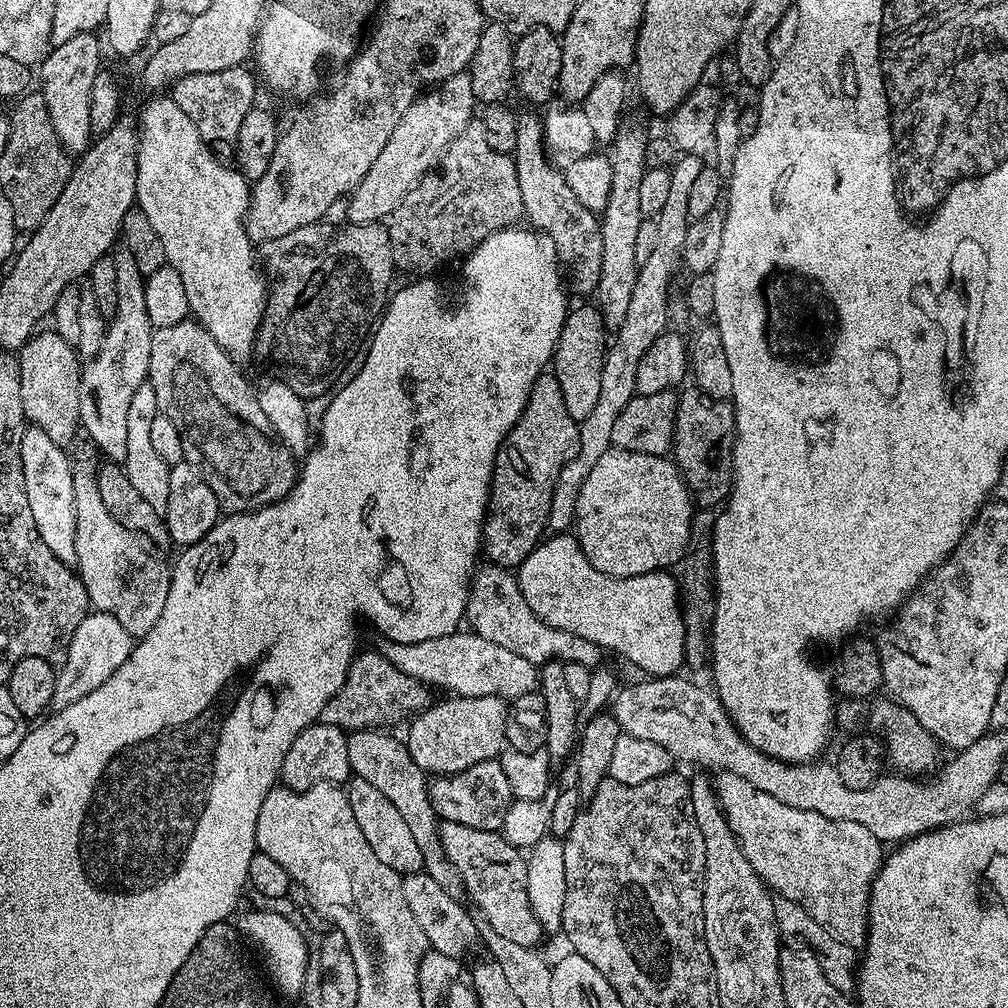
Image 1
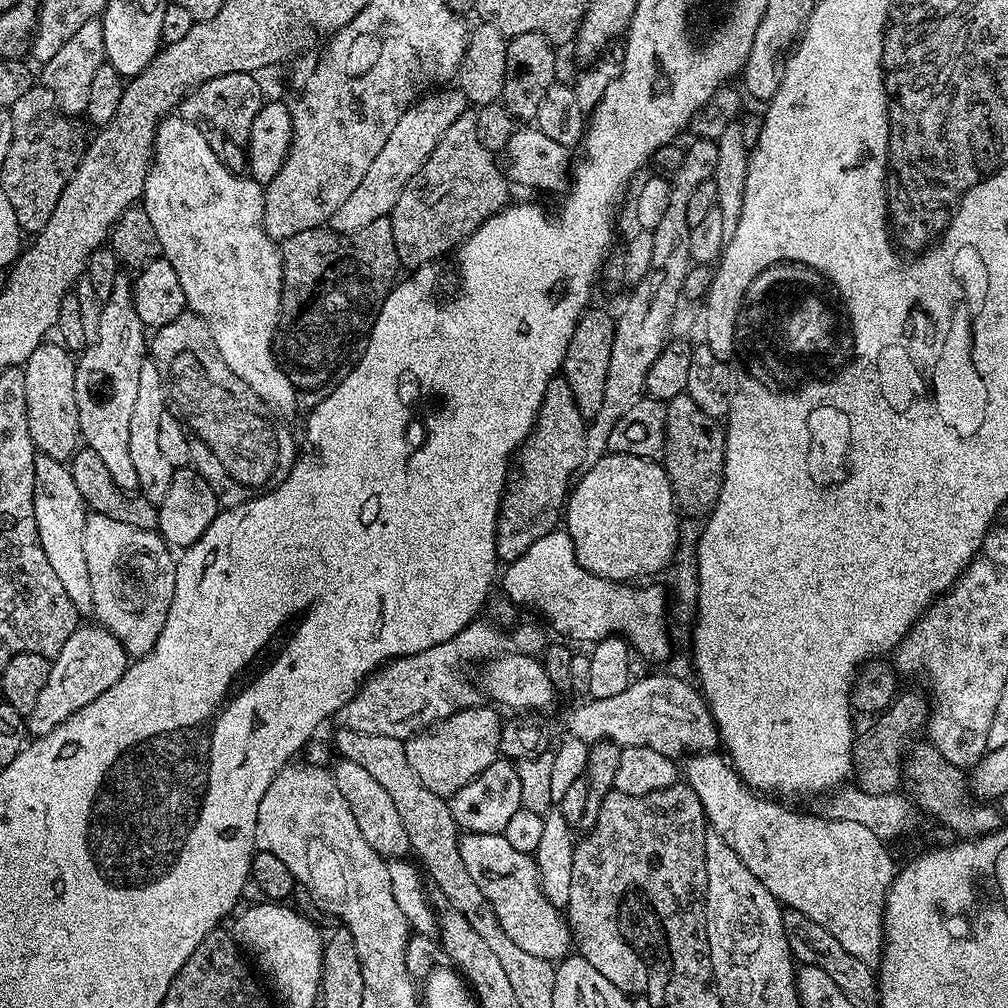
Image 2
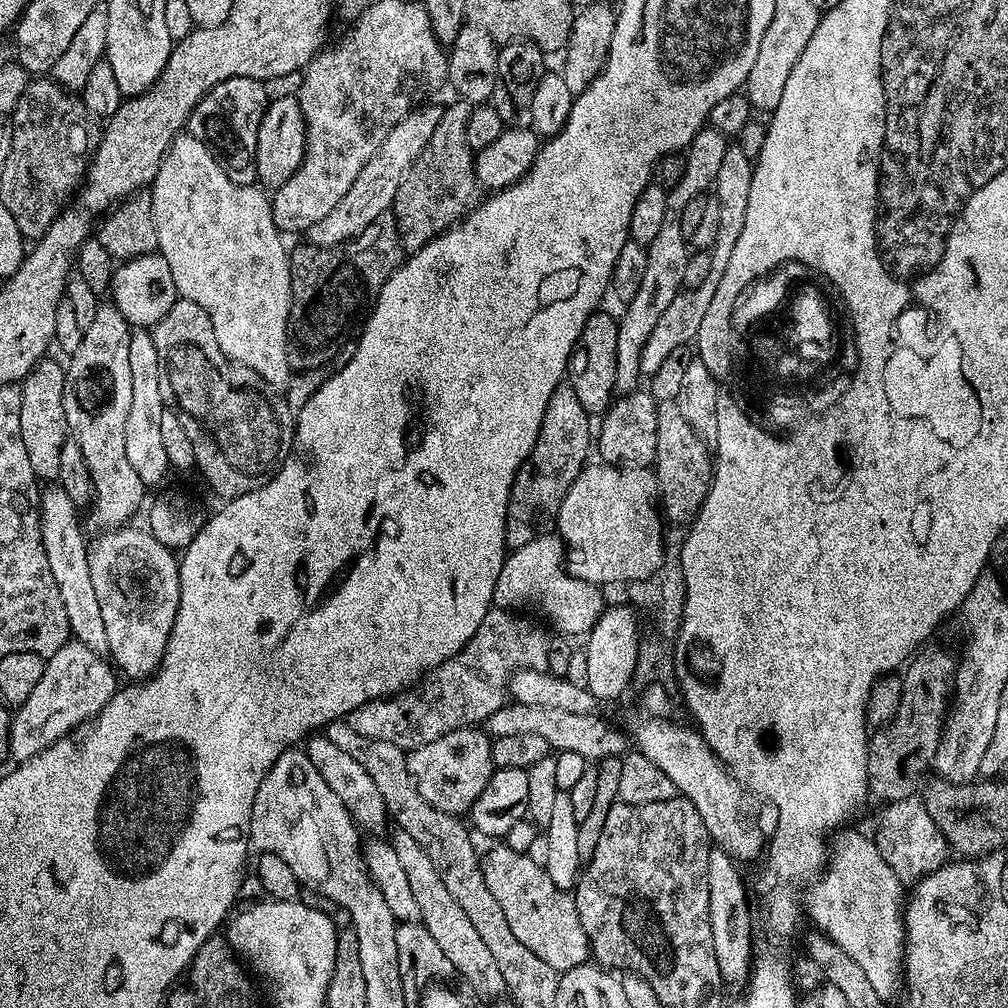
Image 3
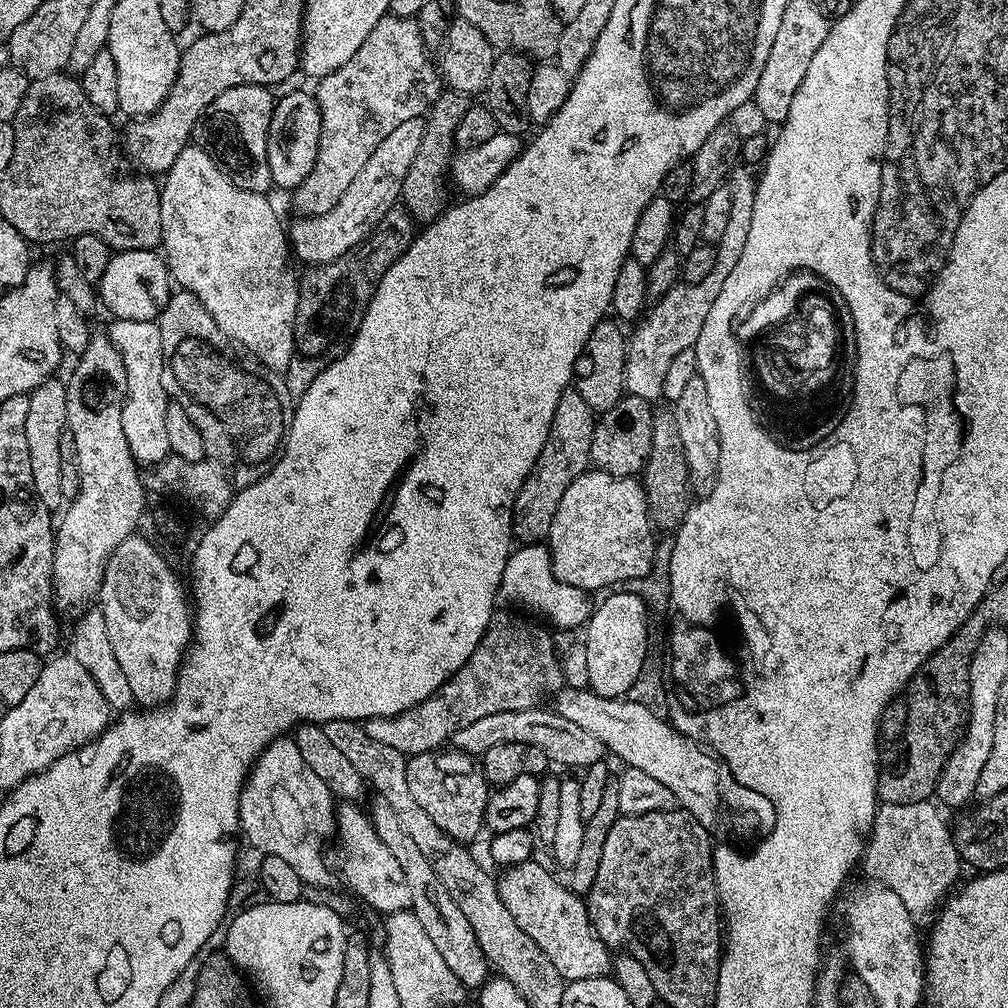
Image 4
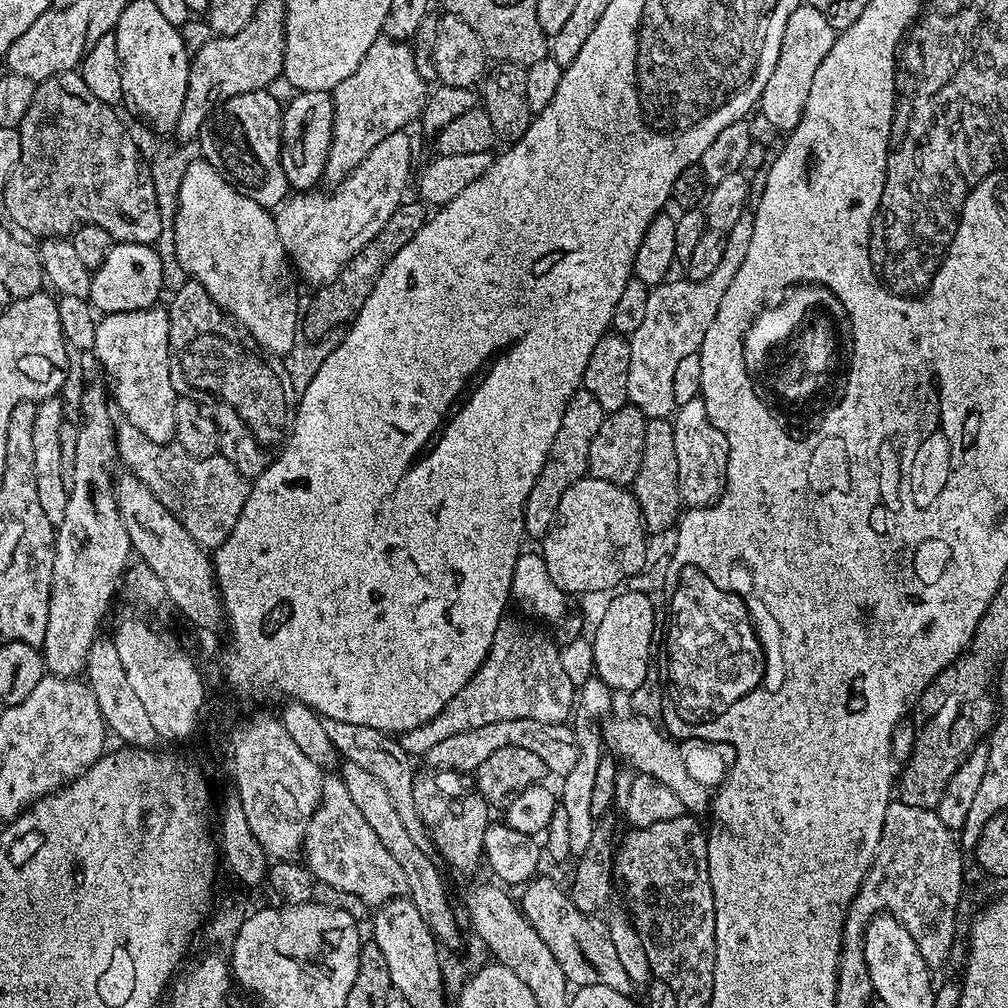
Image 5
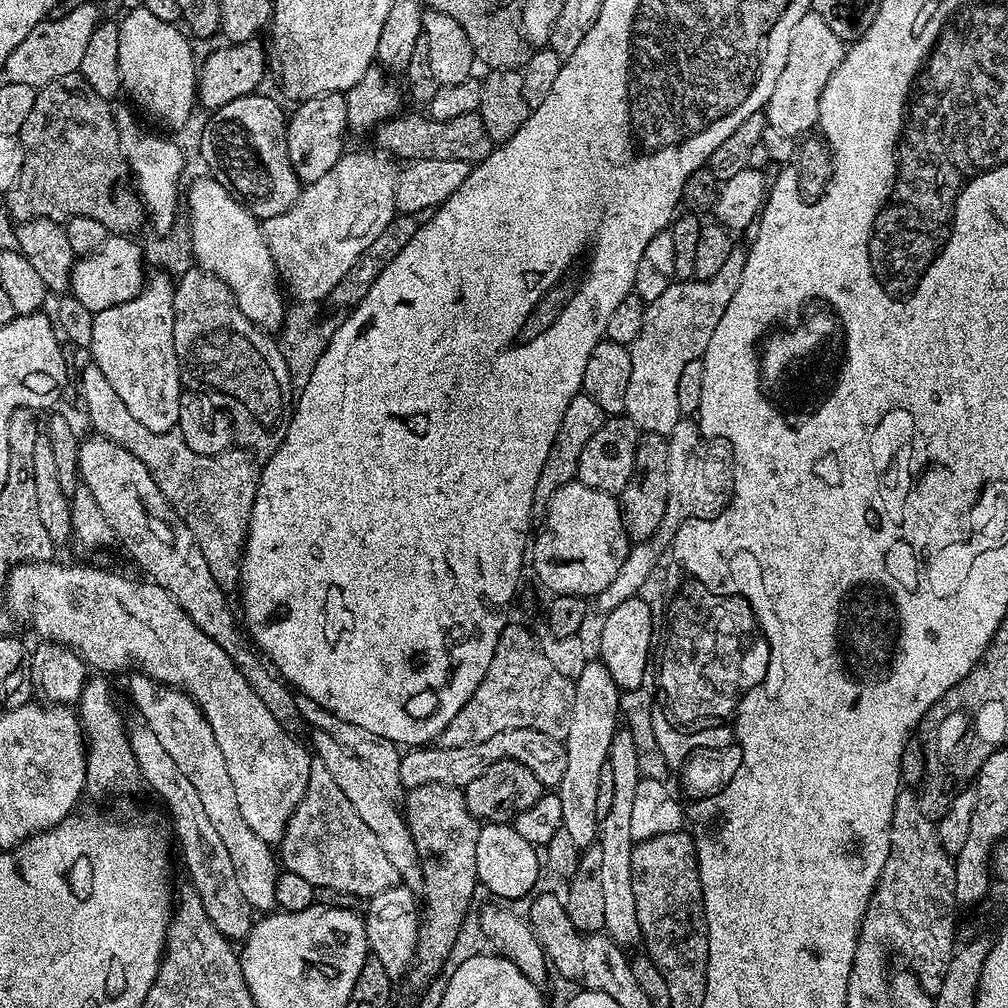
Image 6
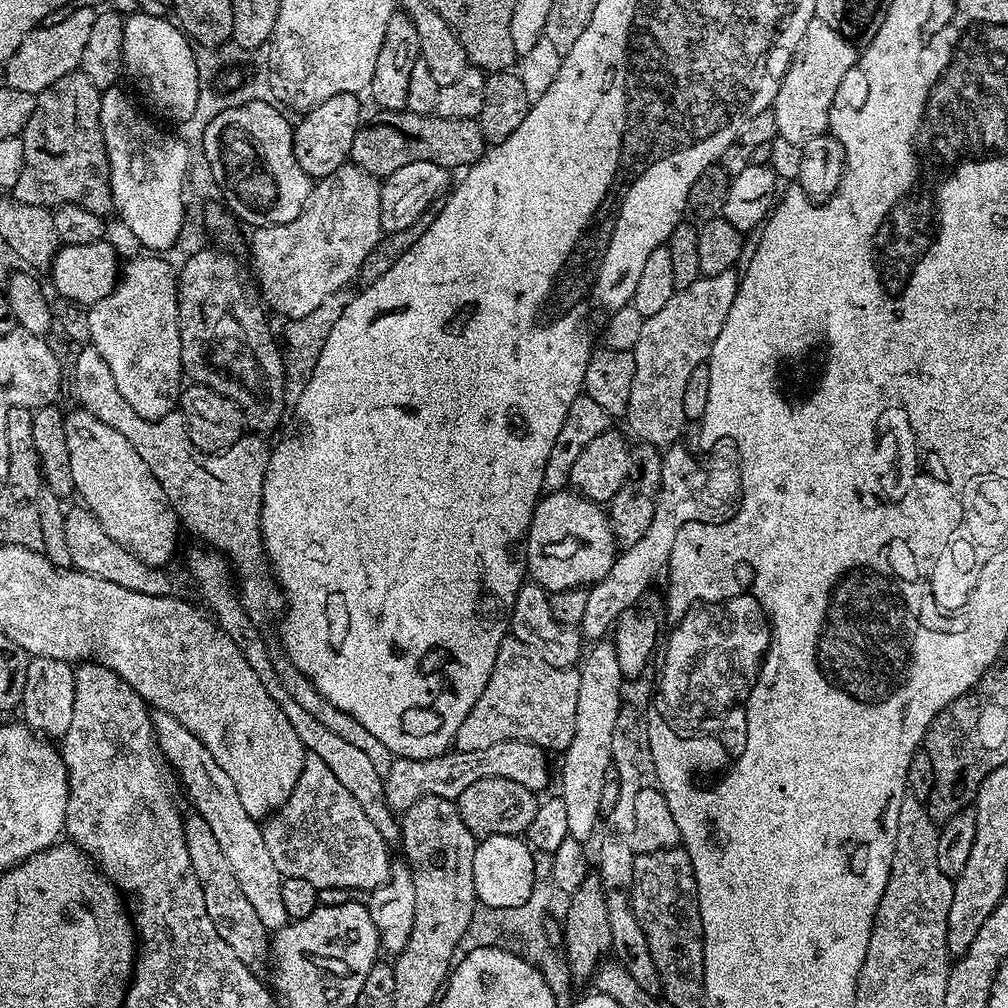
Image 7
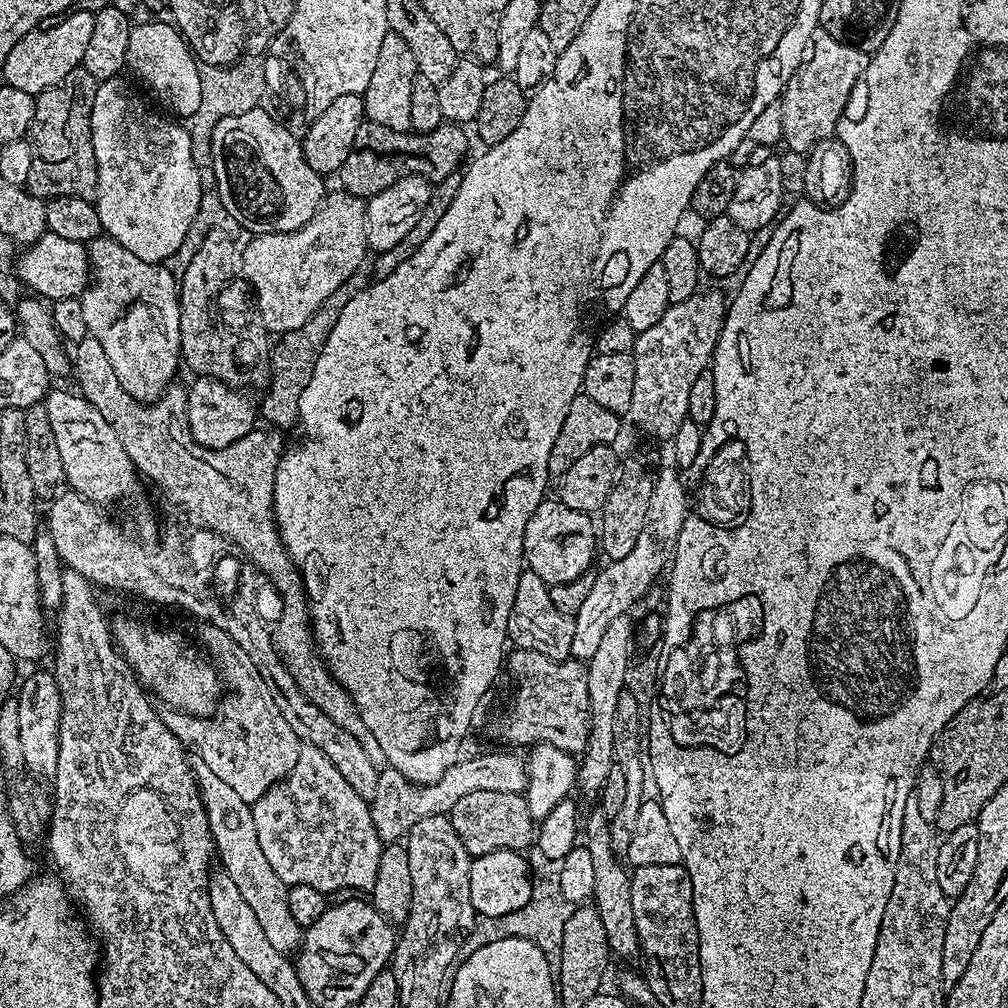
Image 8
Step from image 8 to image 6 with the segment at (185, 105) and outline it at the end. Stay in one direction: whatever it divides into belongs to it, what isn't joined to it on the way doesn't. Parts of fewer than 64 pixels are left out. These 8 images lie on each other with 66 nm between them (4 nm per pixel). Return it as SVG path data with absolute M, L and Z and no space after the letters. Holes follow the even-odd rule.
M134 8L127 13L128 28L120 33L120 66L125 73L133 76L133 80L126 84L126 92L129 92L146 111L152 116L168 116L173 126L181 126L194 114L194 104L183 100L183 96L195 97L198 92L198 80L195 75L183 80L180 71L192 64L192 48L184 44L185 33L175 32L177 29L171 24L159 21L150 14L148 9ZM184 35L184 36L183 36ZM152 43L156 43L156 49L152 49ZM168 72L169 80L160 76Z

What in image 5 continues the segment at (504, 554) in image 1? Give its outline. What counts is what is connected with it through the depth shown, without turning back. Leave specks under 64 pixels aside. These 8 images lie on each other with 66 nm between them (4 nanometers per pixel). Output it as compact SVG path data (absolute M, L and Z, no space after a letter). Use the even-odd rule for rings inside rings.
M578 390L570 398L562 414L562 426L558 426L558 434L552 439L546 462L524 503L524 531L529 537L542 538L548 533L556 517L562 494L566 494L566 490L574 481L585 479L590 442L594 442L594 434L598 434L598 426L602 426L605 415L602 406L594 402L594 394Z

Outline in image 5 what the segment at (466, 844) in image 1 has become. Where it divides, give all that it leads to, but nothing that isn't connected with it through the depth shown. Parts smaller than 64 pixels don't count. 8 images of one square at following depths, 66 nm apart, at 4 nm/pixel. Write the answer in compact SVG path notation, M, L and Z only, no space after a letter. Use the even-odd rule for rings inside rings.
M533 878L523 885L521 896L518 896L520 911L526 922L538 930L538 938L550 946L550 954L562 966L562 974L566 974L569 985L585 988L586 986L610 986L610 990L618 990L618 994L632 996L634 984L622 970L618 962L617 951L610 940L607 923L595 915L578 910L572 904L567 891L559 888L552 880Z

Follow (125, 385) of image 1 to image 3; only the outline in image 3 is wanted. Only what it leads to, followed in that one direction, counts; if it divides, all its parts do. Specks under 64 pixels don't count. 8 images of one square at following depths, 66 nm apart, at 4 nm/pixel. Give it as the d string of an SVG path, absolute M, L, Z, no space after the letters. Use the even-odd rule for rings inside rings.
M100 302L97 306L97 313L94 322L90 326L84 328L84 337L82 338L82 346L78 346L76 352L71 353L67 357L66 367L64 370L64 409L66 410L66 422L71 439L76 440L78 446L81 447L82 456L85 458L86 464L89 466L90 476L92 478L93 498L90 505L89 516L86 516L87 523L94 527L100 528L96 530L111 530L113 528L122 528L129 523L128 520L136 511L145 503L144 492L146 486L142 482L142 478L138 478L138 473L134 470L134 466L130 466L130 458L126 458L126 418L130 418L130 402L134 394L134 386L130 378L130 338L132 337L133 329L130 327L127 318L125 318L112 302Z

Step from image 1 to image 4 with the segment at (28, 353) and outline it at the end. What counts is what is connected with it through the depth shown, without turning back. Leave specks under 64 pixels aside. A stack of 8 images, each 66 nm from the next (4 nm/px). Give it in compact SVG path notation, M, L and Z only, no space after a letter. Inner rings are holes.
M53 378L39 384L28 396L30 411L26 414L25 426L26 447L30 449L30 474L34 474L34 490L38 498L50 510L63 509L66 504L62 492L61 441L62 434L68 426L67 393L65 381Z

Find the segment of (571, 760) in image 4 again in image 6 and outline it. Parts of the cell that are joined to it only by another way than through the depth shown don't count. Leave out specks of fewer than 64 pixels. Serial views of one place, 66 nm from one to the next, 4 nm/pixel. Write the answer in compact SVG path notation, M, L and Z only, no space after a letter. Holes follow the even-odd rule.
M519 728L518 730L502 730L502 734L494 734L494 738L486 738L486 742L467 744L457 748L409 747L400 758L400 782L408 790L427 784L444 784L447 788L462 790L467 784L474 782L474 778L478 778L482 770L486 770L492 764L505 762L526 766L548 790L559 786L562 782L562 774L566 774L566 750L561 741L550 738L538 730Z

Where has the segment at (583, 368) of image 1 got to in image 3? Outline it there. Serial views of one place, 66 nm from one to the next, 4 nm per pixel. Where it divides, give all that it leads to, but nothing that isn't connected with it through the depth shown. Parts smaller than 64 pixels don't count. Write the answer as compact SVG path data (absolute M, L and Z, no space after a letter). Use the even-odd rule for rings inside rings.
M597 310L586 322L582 334L578 338L572 357L568 360L566 373L567 383L571 384L574 394L578 394L578 402L582 402L582 410L586 410L589 417L600 418L607 413L614 403L616 392L616 359L618 358L618 330L617 317L611 316L605 310Z

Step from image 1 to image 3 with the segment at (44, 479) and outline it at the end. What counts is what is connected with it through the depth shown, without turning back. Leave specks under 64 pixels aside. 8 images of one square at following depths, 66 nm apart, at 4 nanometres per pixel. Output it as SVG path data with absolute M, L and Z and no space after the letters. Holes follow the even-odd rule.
M48 486L41 491L42 544L46 550L46 560L50 562L50 574L54 574L54 582L58 582L58 594L62 594L62 606L66 606L66 618L70 622L72 636L78 642L90 646L90 650L104 654L108 651L106 622L102 622L102 610L98 610L98 597L94 595L94 582L90 582L90 548L87 543L84 545L85 525L79 514L78 507L62 487Z

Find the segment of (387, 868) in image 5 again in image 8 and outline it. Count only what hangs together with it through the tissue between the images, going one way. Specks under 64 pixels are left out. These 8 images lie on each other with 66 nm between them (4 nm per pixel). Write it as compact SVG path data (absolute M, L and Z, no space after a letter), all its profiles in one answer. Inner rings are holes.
M301 743L294 770L290 770L284 781L275 784L252 805L258 846L262 846L274 874L278 874L286 886L314 886L314 890L325 894L343 888L371 890L378 875L382 845L374 830L368 805L369 801L363 800L352 789L350 782L342 778L338 766L334 766L334 762L330 762L330 758L326 758L318 746Z

